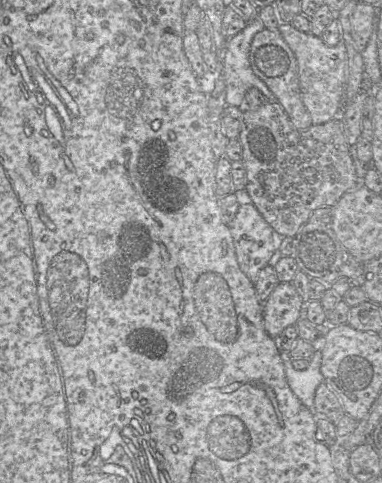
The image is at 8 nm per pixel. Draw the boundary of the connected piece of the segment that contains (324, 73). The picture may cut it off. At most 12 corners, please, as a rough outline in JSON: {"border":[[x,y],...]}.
{"border":[[291,23],[278,30],[298,64],[312,124],[340,116],[348,82],[343,39],[328,46]]}

